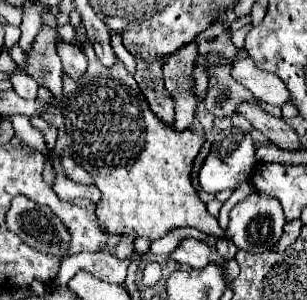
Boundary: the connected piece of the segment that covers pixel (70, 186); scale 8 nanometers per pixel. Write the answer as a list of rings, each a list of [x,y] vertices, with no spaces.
[[[58,158],[54,160],[54,170],[56,170],[56,182],[54,182],[54,192],[58,198],[62,200],[68,200],[68,198],[90,198],[92,202],[98,202],[100,200],[100,190],[96,186],[88,186],[88,184],[76,184],[68,178],[64,178],[62,170],[60,170],[60,164],[58,164]]]

